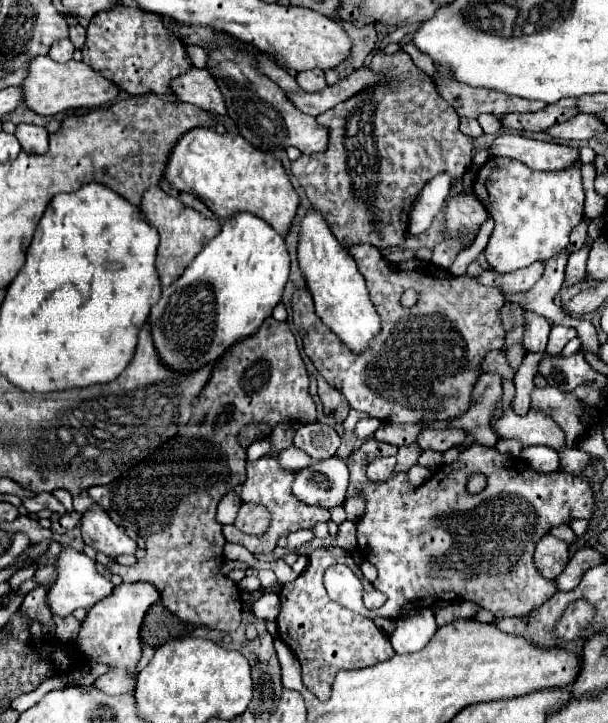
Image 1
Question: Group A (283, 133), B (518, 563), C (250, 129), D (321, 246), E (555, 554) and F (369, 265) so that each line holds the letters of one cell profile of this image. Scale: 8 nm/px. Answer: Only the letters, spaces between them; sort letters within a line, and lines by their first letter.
A C
B
D
E
F

